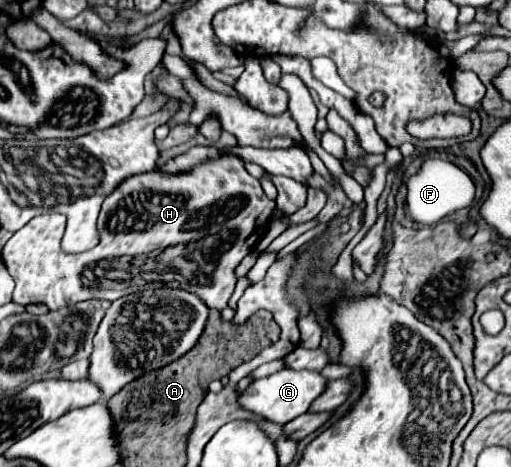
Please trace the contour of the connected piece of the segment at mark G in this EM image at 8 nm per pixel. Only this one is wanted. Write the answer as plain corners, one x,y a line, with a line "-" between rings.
282,369
274,375
268,375
264,379
252,381
248,389
238,397
240,407
274,421
278,425
284,425
300,415
304,415
310,407
310,403
324,391
326,379
320,377
316,371
292,371
292,369

